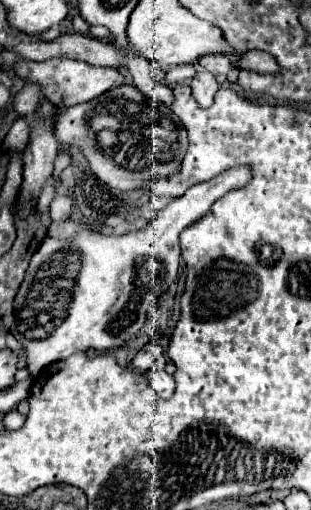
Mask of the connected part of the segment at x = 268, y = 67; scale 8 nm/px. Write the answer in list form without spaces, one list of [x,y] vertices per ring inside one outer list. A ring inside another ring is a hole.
[[[252,50],[244,56],[238,56],[238,62],[242,68],[252,68],[252,70],[258,70],[262,74],[272,74],[278,70],[278,64],[276,60],[266,54],[266,52],[258,52],[258,50]]]

